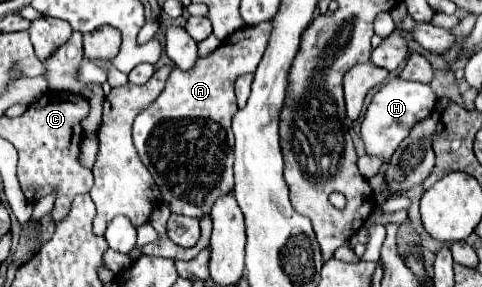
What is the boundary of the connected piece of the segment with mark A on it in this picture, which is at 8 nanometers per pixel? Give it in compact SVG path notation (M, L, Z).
M272 21L258 23L252 27L242 27L242 29L234 31L214 53L198 59L194 69L190 69L190 71L174 69L170 73L170 79L168 79L162 95L134 119L134 129L132 129L134 147L140 155L140 161L146 165L146 169L154 175L156 183L160 185L160 191L164 197L162 203L170 211L190 215L190 217L202 217L204 213L208 213L212 209L212 203L222 193L226 193L234 187L234 179L232 179L234 133L230 129L232 115L236 113L234 83L238 79L238 75L256 71L256 67L266 51L270 31L272 31Z

